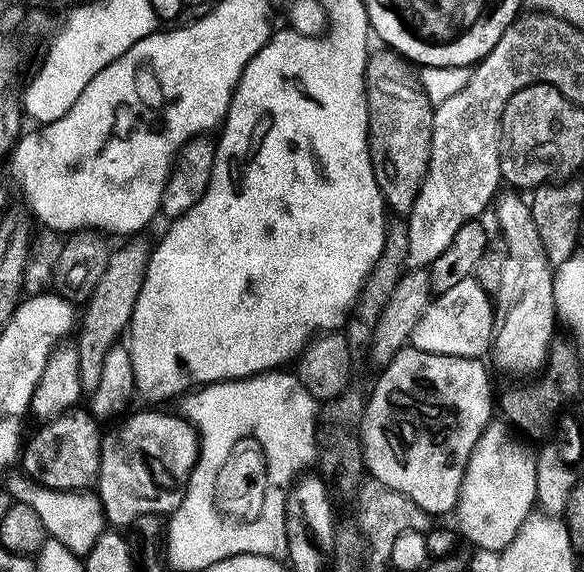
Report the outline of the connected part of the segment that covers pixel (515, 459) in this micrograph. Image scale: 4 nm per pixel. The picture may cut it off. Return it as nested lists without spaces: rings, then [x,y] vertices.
[[[498,419],[490,420],[489,425],[484,429],[483,435],[476,441],[475,447],[472,449],[471,459],[465,468],[465,478],[461,484],[461,497],[457,501],[457,508],[455,510],[455,517],[461,520],[462,534],[465,533],[493,533],[494,550],[500,551],[508,547],[511,539],[515,539],[515,535],[519,531],[519,527],[528,519],[529,514],[534,512],[537,505],[537,488],[535,487],[535,463],[537,462],[536,454],[525,445],[524,440],[519,441],[514,435],[514,430],[504,421],[497,421]]]

